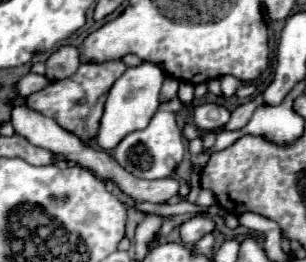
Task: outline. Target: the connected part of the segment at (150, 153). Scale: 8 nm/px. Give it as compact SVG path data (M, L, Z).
M178 98L160 104L158 112L150 120L150 124L144 130L130 132L116 148L114 148L114 160L130 174L138 178L168 178L174 174L176 166L182 162L184 156L184 136L182 130L176 126L174 112L178 112L183 107Z

